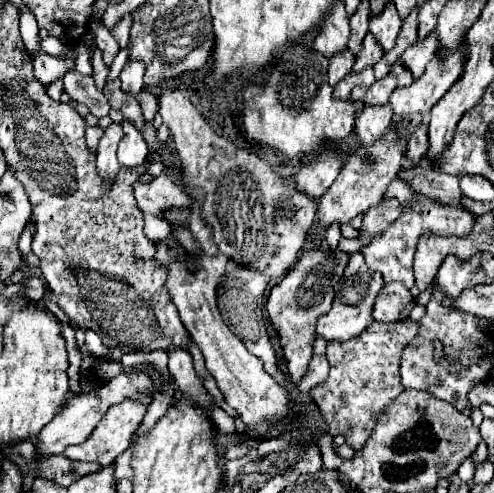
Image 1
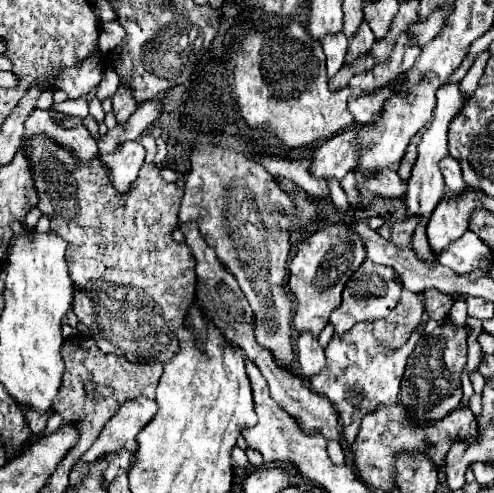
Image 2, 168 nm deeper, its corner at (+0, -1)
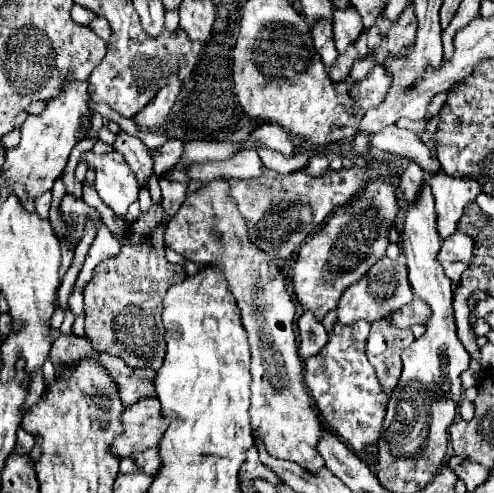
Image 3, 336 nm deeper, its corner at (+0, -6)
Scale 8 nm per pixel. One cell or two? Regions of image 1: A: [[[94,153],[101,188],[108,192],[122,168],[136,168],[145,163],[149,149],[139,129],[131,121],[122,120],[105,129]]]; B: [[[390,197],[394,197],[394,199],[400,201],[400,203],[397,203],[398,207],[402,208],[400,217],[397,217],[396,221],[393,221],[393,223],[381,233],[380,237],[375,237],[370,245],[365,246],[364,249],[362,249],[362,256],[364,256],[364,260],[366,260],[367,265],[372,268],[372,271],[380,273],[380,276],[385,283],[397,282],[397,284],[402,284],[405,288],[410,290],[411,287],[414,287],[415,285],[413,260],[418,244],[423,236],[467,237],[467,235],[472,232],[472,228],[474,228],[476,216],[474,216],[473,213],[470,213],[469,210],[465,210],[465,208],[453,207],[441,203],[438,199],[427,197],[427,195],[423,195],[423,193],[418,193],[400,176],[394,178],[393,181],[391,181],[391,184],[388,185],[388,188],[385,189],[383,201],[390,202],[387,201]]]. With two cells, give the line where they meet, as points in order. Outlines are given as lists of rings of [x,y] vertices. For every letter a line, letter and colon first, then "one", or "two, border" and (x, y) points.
A: two, border (119, 123), (122, 136), (116, 148), (116, 157), (123, 167)
B: one

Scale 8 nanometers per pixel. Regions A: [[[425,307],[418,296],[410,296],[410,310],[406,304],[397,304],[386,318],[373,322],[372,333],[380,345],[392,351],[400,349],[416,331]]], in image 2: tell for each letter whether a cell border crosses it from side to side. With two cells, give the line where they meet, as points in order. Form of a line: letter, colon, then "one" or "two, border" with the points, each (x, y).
A: one

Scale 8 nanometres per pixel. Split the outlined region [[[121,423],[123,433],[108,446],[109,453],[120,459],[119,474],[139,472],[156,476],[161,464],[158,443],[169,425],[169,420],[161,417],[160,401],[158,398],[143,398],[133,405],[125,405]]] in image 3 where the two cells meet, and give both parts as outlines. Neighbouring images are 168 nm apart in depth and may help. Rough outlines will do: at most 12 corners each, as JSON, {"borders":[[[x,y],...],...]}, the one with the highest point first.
{"borders":[[[158,398],[125,405],[119,459],[157,447],[168,428]],[[159,446],[120,459],[119,474],[156,476]]]}

